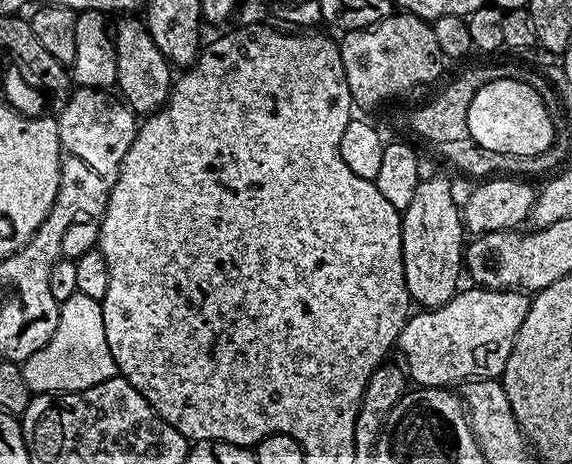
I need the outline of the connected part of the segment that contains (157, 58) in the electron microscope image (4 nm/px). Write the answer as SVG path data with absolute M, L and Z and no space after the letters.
M121 17L116 23L117 28L114 26L111 31L117 66L116 90L130 111L141 117L148 117L168 101L169 88L175 78L174 72L163 53L159 53L148 27L140 18Z

